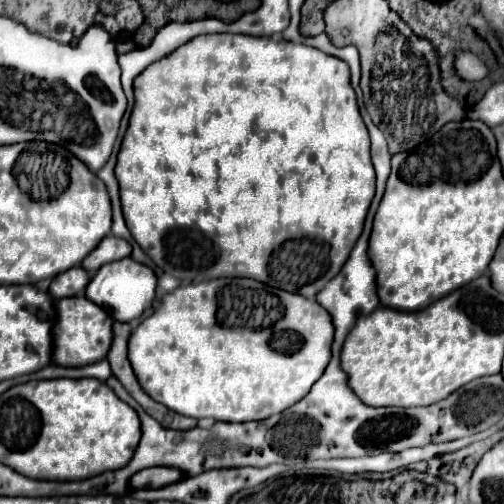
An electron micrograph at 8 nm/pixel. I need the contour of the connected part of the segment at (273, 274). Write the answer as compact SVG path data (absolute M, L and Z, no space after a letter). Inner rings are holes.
M216 33L190 39L190 43L184 43L166 59L146 67L146 71L134 79L134 95L136 105L118 153L116 179L120 185L120 203L126 225L144 253L150 255L164 273L180 279L182 283L220 277L250 277L266 285L298 293L306 299L316 299L318 291L322 291L322 287L326 287L326 283L342 269L354 243L362 235L364 219L376 189L376 171L370 157L370 135L362 121L356 93L350 85L348 65L342 59L326 55L310 45L272 41L270 37ZM278 247L280 255L272 255Z

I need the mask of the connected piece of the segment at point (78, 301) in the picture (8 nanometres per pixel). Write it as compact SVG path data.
M84 295L74 299L58 299L58 327L54 327L54 363L66 367L84 367L106 359L112 345L112 319L108 313L90 303Z

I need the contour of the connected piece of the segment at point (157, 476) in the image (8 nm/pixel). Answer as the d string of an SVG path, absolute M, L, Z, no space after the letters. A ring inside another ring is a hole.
M150 467L150 469L138 471L130 479L130 485L134 489L142 489L142 487L166 487L166 485L176 483L180 479L184 479L184 473L180 469L174 469L174 467ZM144 483L166 483L166 485L144 485Z

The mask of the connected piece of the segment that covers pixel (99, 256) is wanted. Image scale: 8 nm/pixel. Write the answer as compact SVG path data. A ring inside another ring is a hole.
M106 235L102 239L102 243L82 261L82 267L88 273L98 271L98 267L102 267L104 263L112 263L114 259L124 259L132 253L132 247L126 239L116 237L116 235Z

